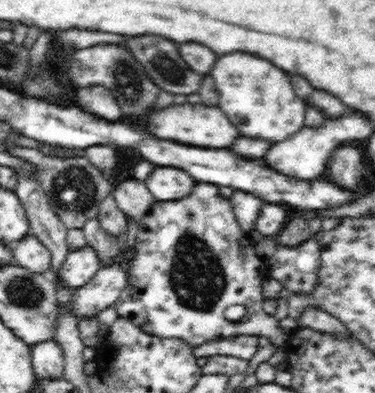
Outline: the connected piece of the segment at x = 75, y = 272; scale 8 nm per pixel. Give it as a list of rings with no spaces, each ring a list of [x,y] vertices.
[[[87,244],[80,250],[69,252],[59,268],[58,277],[68,288],[76,289],[88,284],[101,266],[96,251]]]

